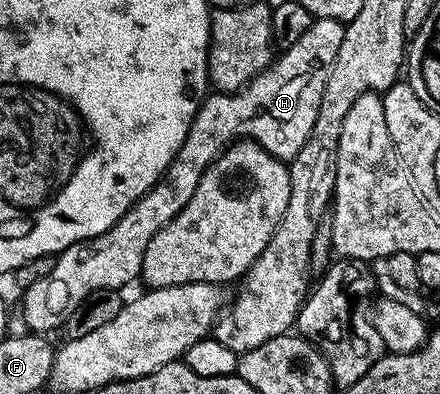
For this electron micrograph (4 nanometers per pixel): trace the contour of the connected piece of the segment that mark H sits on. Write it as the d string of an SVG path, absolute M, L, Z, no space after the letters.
M315 19L312 27L304 31L304 36L296 43L292 43L292 47L281 50L270 62L270 66L252 78L245 89L236 93L211 92L196 111L196 119L192 119L188 135L176 159L172 159L166 174L112 228L101 233L99 237L81 241L80 244L68 247L63 253L57 254L52 275L48 275L48 279L40 279L40 283L32 283L32 287L24 290L21 294L20 317L25 321L27 330L39 335L50 335L53 329L61 330L72 313L93 292L101 289L121 290L122 285L128 284L129 281L137 282L144 263L144 251L148 251L148 243L152 243L154 236L186 206L192 195L196 195L196 187L204 170L235 141L252 140L278 160L287 163L293 161L300 147L304 147L304 143L312 135L312 123L316 123L316 115L320 111L320 99L324 95L328 75L336 63L336 55L340 51L340 43L344 43L345 34L346 25L343 22L336 19Z

